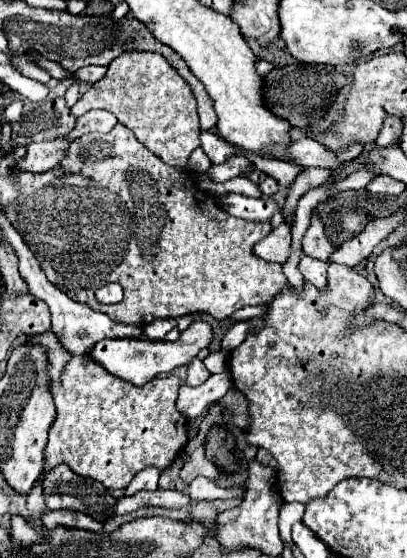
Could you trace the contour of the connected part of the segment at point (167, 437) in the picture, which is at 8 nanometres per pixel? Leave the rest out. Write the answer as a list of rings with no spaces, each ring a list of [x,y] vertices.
[[[72,356],[72,360],[66,364],[66,370],[62,372],[62,380],[50,384],[50,392],[56,404],[56,420],[48,434],[44,470],[50,470],[64,462],[76,474],[98,480],[110,490],[118,490],[126,488],[132,476],[146,466],[156,466],[160,470],[166,468],[188,440],[188,420],[176,410],[178,388],[180,378],[176,376],[154,378],[144,386],[134,386],[122,378],[108,374],[100,364],[86,356]]]

